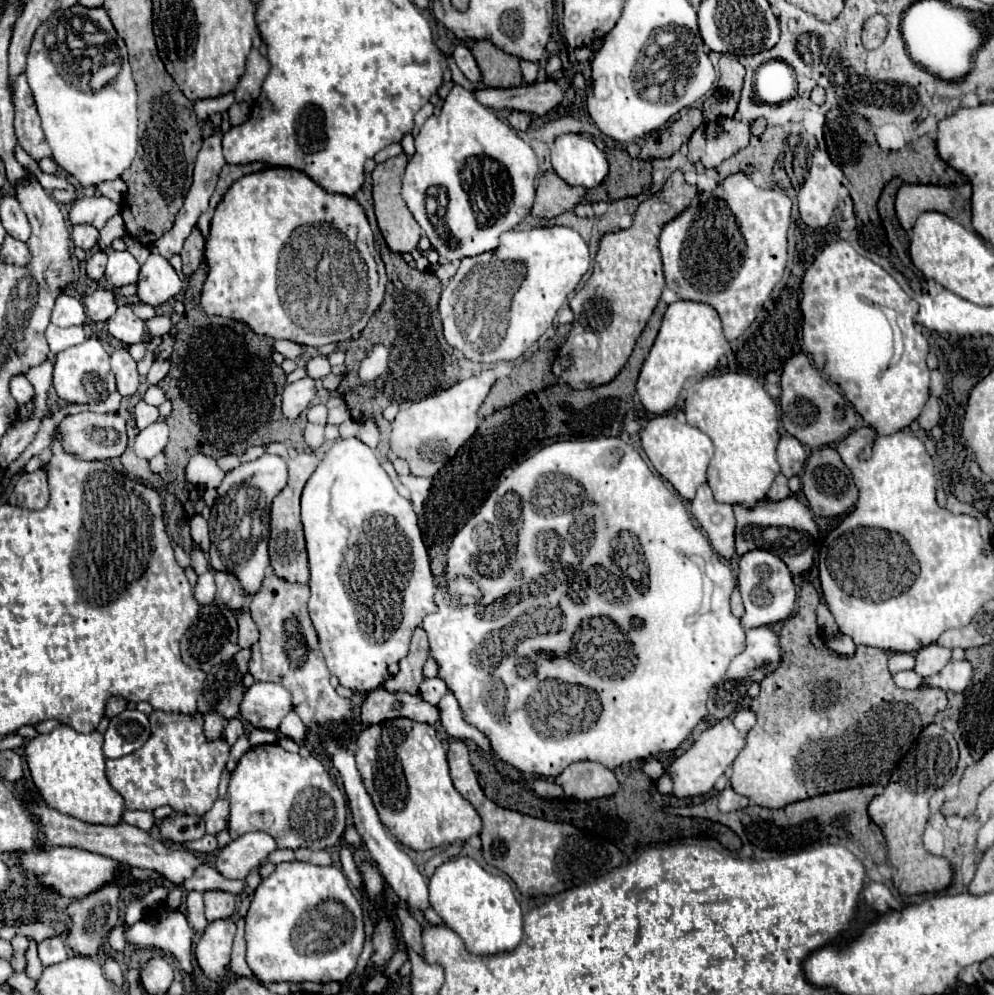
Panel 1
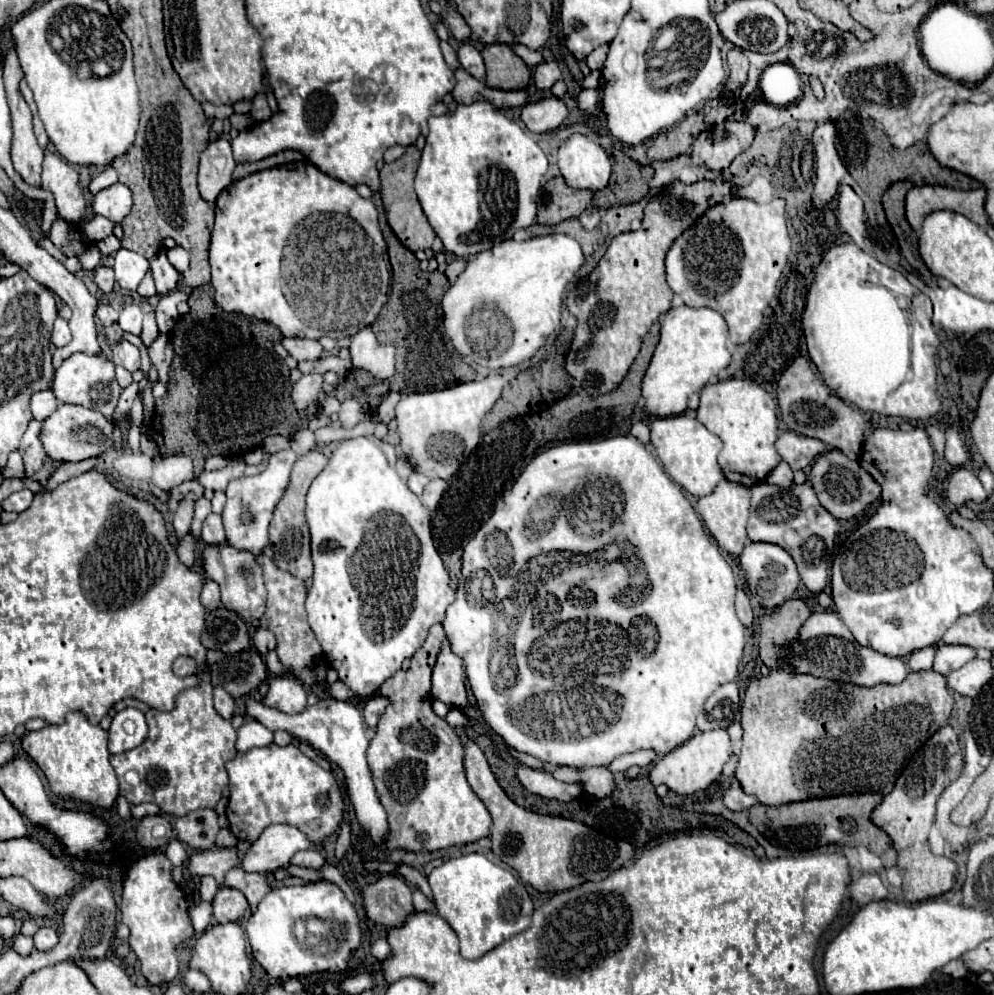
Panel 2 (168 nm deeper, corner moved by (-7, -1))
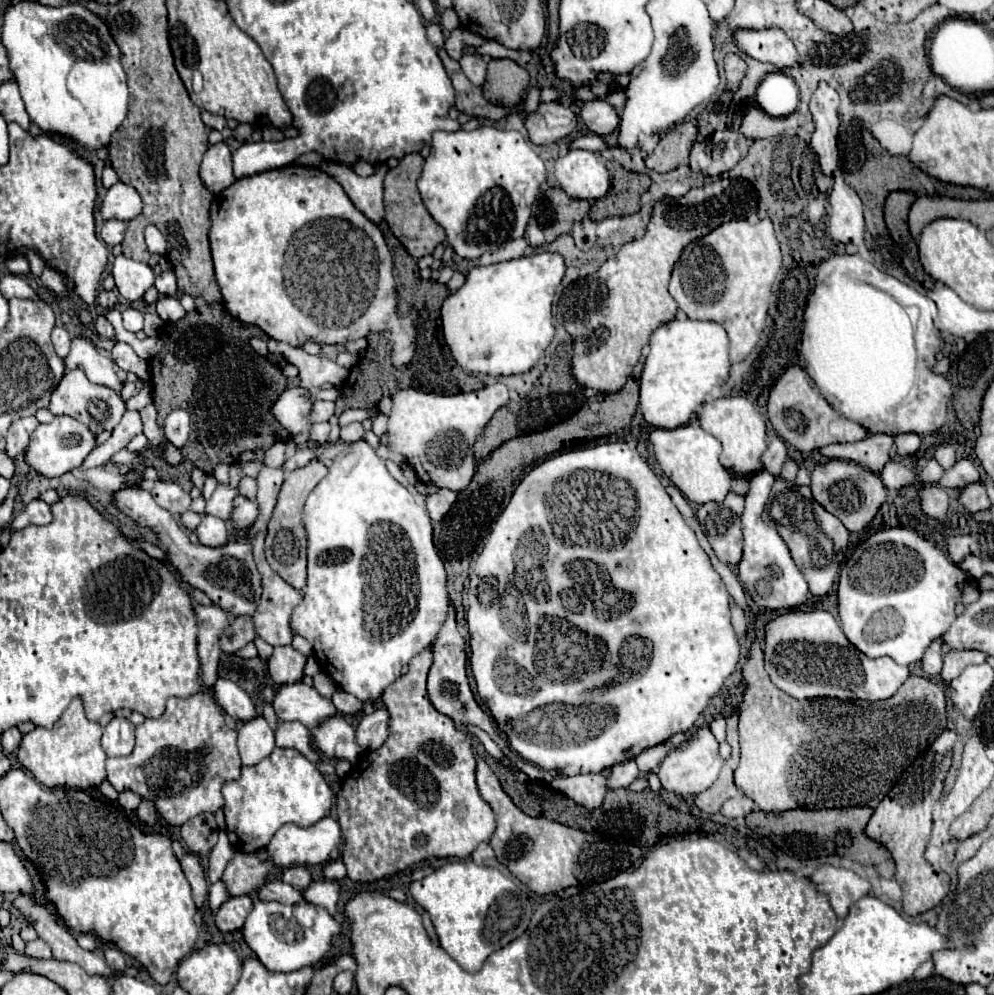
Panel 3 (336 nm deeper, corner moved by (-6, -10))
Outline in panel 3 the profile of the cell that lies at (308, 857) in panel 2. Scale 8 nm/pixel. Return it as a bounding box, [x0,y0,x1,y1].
[282,866,312,890]

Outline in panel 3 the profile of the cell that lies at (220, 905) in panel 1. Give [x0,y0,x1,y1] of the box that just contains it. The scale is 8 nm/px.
[216,896,252,932]

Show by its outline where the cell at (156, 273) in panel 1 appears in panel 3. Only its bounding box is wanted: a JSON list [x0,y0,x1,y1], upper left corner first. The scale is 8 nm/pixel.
[156,272,176,296]

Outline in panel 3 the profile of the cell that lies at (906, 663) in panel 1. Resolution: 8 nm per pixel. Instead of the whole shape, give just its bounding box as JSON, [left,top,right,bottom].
[922,640,944,676]

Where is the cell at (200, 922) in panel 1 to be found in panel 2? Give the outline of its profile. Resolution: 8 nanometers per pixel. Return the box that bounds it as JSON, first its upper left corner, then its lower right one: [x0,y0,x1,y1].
[199,875,217,901]

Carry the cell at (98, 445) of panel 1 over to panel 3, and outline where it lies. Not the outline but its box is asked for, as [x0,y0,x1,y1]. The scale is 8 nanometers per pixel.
[26,416,96,478]

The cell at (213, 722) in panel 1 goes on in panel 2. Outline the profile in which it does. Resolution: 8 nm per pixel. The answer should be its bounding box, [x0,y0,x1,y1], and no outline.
[213,685,233,719]

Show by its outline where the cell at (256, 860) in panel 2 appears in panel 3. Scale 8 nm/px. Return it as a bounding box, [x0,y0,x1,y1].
[266,816,340,870]

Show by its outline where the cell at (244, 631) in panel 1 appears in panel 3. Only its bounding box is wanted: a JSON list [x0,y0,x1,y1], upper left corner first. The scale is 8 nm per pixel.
[268,646,306,686]

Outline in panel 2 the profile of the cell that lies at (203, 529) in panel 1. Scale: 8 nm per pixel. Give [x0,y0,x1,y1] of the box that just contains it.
[201,513,227,543]

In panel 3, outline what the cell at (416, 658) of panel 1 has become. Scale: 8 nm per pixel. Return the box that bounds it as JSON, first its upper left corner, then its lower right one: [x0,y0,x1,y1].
[336,648,496,882]

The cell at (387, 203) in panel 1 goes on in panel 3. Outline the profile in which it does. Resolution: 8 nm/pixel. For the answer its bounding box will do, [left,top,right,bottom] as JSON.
[384,154,444,258]

